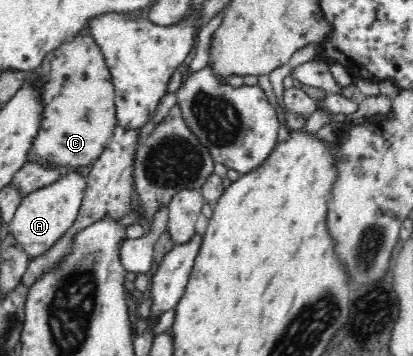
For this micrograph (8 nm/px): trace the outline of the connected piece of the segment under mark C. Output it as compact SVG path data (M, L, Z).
M78 35L47 53L40 67L33 72L26 72L26 78L30 76L32 78L44 76L47 81L44 118L33 149L36 150L38 156L63 167L76 168L88 165L104 151L104 147L112 135L113 127L116 125L114 85L104 56L101 55L101 49L89 35Z

